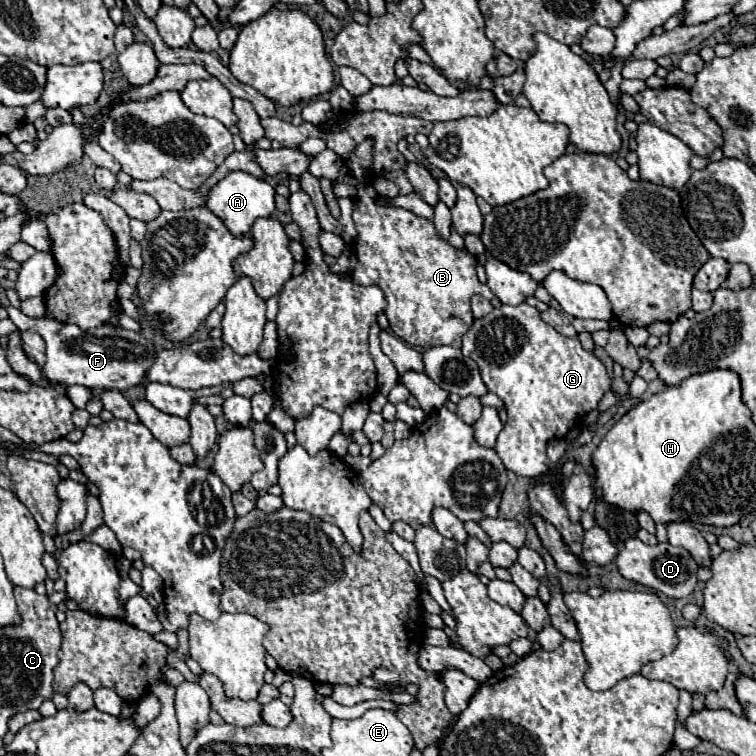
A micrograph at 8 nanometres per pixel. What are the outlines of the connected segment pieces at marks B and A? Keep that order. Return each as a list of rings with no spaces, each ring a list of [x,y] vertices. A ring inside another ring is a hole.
[[[359,185],[357,187],[357,193],[353,197],[355,201],[355,207],[353,207],[353,221],[355,221],[355,227],[357,227],[357,241],[355,241],[355,257],[357,257],[357,267],[351,271],[351,279],[353,283],[357,285],[377,285],[383,295],[385,295],[385,301],[387,301],[387,307],[385,307],[385,315],[389,319],[389,327],[391,331],[403,339],[407,345],[411,347],[419,347],[419,349],[427,349],[427,347],[435,347],[435,345],[451,345],[451,347],[461,347],[461,339],[463,335],[469,331],[469,327],[473,325],[473,313],[471,313],[471,297],[473,295],[481,295],[486,299],[493,300],[496,296],[489,289],[487,285],[481,285],[477,281],[477,275],[475,275],[475,267],[479,265],[479,259],[469,253],[465,247],[463,249],[455,249],[447,239],[441,239],[441,235],[437,233],[435,229],[435,223],[429,221],[429,219],[423,219],[423,217],[417,217],[413,213],[409,213],[407,209],[401,209],[401,207],[391,207],[389,205],[389,199],[379,195],[371,185]]]
[[[245,171],[227,173],[213,189],[209,189],[209,197],[205,205],[227,225],[233,235],[245,235],[253,227],[253,221],[259,217],[269,217],[275,211],[275,189],[263,181],[253,177]]]

